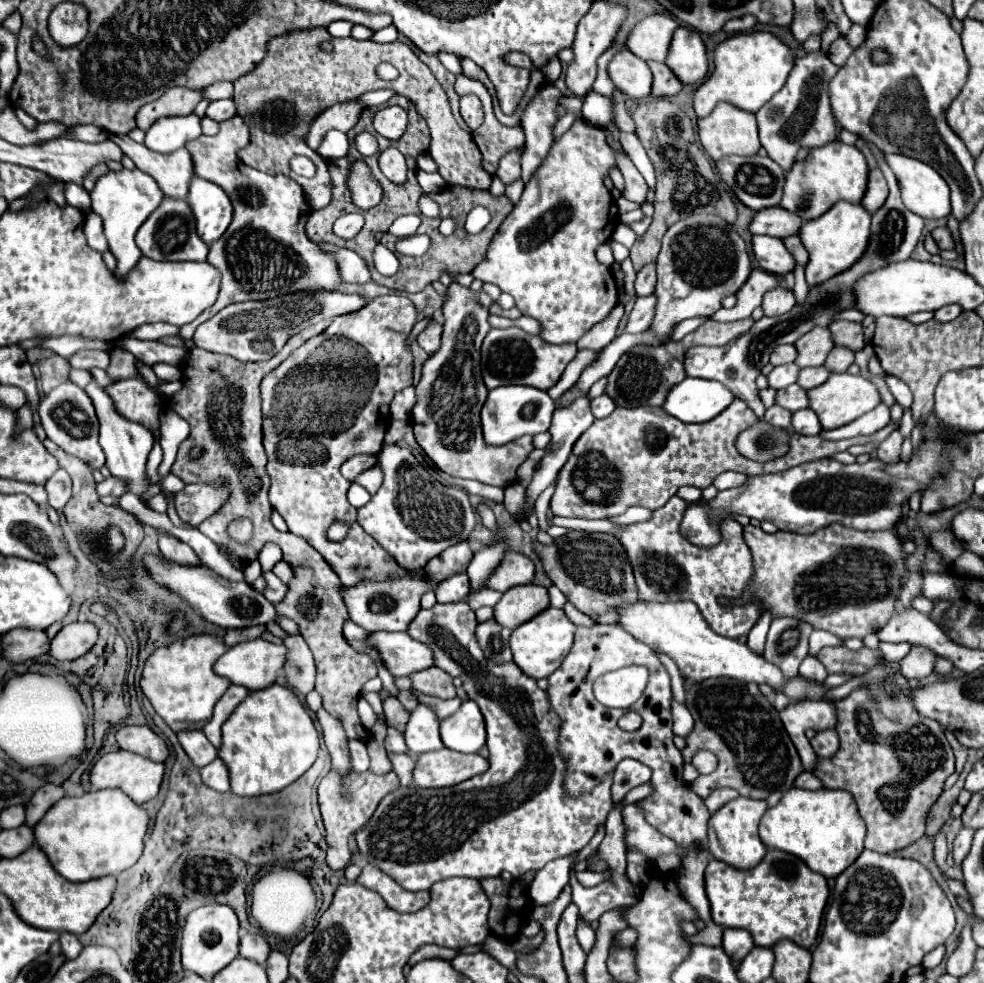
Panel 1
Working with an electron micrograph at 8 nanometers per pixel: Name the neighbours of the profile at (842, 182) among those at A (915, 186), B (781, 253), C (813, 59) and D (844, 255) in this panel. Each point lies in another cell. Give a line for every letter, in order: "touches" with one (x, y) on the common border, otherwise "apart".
A: apart
B: apart
C: touches (823, 145)
D: touches (832, 206)

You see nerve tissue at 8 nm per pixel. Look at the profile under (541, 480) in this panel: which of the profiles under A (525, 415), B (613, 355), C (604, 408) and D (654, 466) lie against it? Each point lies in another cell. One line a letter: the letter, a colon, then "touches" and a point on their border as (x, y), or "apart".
A: touches (551, 418)
B: touches (572, 402)
C: touches (590, 410)
D: touches (573, 447)

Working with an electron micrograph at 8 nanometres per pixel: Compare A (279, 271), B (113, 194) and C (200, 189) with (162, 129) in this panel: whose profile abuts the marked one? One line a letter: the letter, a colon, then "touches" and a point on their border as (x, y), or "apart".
A: touches (193, 139)
B: apart
C: apart

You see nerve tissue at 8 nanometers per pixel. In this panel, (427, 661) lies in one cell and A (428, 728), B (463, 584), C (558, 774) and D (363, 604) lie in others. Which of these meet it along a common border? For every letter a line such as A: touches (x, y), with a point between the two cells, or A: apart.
A: apart
B: apart
C: touches (425, 644)
D: touches (389, 631)

